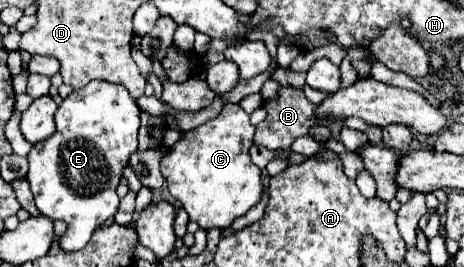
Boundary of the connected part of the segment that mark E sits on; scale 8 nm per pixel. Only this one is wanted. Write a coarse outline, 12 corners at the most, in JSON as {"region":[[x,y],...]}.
{"region":[[93,80],[29,152],[43,216],[81,250],[119,210],[139,106]]}

